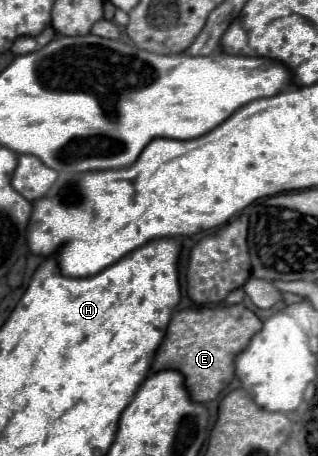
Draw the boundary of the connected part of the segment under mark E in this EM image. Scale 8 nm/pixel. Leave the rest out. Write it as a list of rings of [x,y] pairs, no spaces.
[[[237,303],[237,305],[231,305],[231,307],[183,309],[183,311],[173,313],[169,323],[171,323],[171,329],[167,325],[165,339],[155,353],[151,373],[165,371],[165,369],[179,371],[185,379],[185,387],[187,387],[187,393],[189,393],[191,401],[207,403],[207,401],[213,401],[231,383],[231,379],[235,375],[235,351],[243,351],[243,347],[247,347],[247,339],[251,339],[251,335],[255,335],[255,331],[259,331],[261,321],[257,319],[257,315],[253,311],[243,307],[243,303]]]

